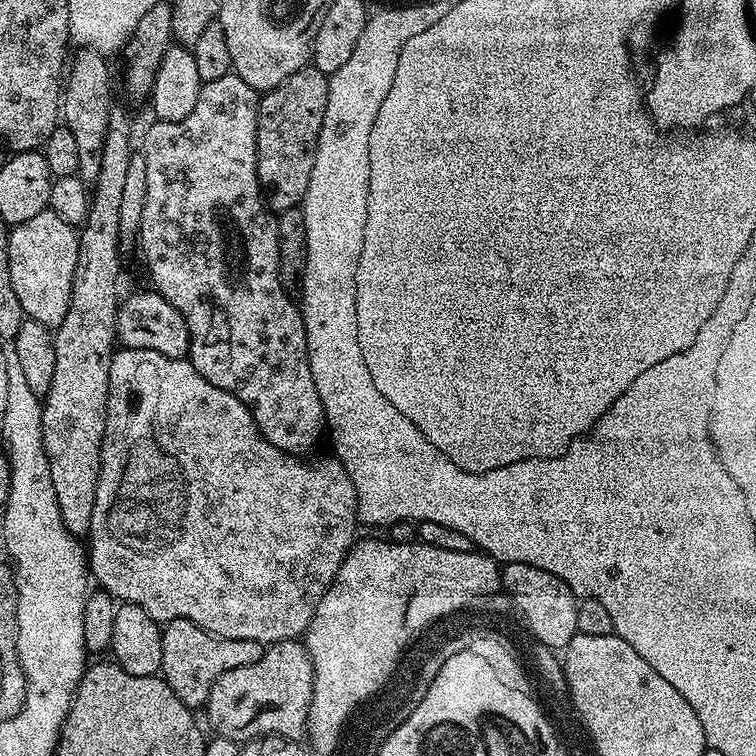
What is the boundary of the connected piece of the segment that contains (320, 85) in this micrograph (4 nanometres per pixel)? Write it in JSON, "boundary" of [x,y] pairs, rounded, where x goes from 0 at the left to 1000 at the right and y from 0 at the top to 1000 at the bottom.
{"boundary":[[[417,87],[384,98],[378,108],[362,114],[343,128],[339,140],[339,224],[349,269],[361,282],[369,283],[401,271],[402,258],[410,246],[410,230],[415,225],[418,189],[433,134],[434,101],[422,95]]]}

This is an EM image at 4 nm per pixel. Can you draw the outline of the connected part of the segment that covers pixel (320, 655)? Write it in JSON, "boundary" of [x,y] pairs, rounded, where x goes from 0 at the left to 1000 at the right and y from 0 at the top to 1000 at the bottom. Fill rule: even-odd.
{"boundary":[[[472,713],[458,733],[442,770],[431,780],[421,807],[399,843],[402,858],[418,884],[418,922],[413,934],[411,967],[422,995],[431,996],[444,980],[450,954],[462,956],[466,940],[487,926],[513,898],[545,845],[557,840],[556,825],[581,817],[581,812],[603,804],[620,790],[660,784],[664,778],[664,751],[651,735],[626,728],[579,728],[579,722],[554,717]]]}

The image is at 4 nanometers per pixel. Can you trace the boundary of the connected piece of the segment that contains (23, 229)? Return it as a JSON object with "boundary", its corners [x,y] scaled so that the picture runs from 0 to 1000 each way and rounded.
{"boundary":[[[67,278],[20,298],[11,310],[13,374],[36,422],[71,437],[93,410],[98,352],[103,347],[106,315],[102,303]]]}

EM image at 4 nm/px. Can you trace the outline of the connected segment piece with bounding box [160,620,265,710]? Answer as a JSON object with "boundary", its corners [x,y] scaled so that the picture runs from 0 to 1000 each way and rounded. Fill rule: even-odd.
{"boundary":[[[225,820],[216,827],[214,881],[212,889],[217,901],[241,923],[247,937],[269,938],[275,930],[275,919],[280,903],[299,886],[310,886],[315,881],[331,881],[331,876],[341,876],[347,870],[351,853],[329,847],[295,847],[292,841],[280,841],[250,820]]]}

